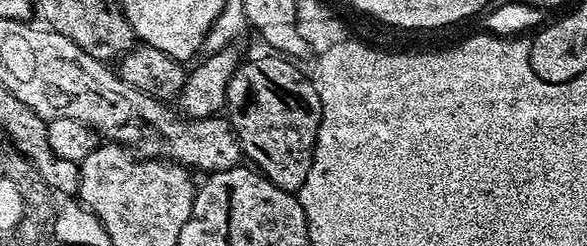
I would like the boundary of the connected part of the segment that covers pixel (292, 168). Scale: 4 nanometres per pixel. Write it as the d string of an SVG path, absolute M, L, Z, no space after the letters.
M278 53L266 54L248 63L247 60L240 62L227 86L225 115L237 133L246 162L259 174L273 181L273 185L297 193L301 185L305 185L305 177L309 177L309 165L313 165L315 142L321 125L321 101L317 97L314 82L308 76L306 79L290 58Z

